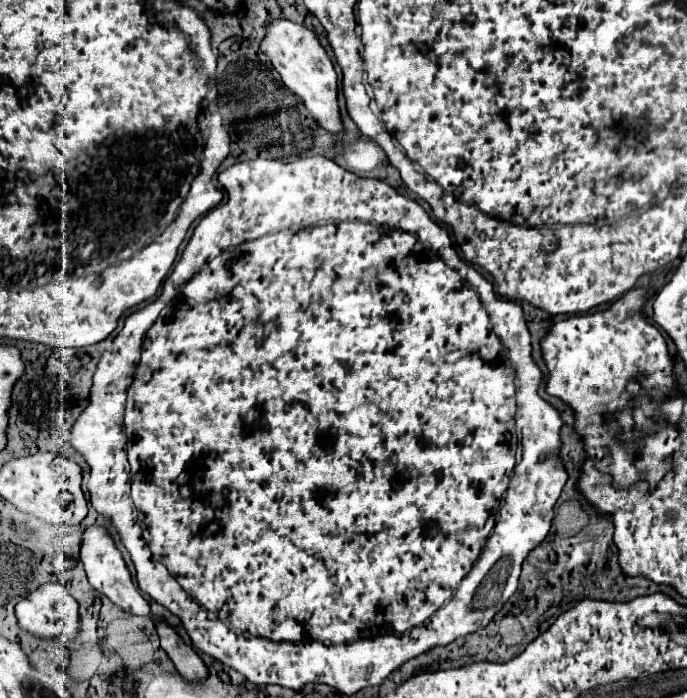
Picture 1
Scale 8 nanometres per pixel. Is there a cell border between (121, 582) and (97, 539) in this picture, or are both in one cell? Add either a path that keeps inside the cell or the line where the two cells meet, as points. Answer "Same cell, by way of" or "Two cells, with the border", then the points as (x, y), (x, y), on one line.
Same cell, by way of (94, 563)

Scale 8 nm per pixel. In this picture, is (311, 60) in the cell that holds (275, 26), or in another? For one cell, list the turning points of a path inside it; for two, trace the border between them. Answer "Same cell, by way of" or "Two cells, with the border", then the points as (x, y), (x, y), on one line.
Same cell, by way of (307, 58)

